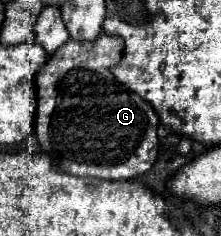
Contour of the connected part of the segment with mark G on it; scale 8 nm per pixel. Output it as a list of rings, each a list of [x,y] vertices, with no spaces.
[[[104,32],[96,42],[72,42],[70,38],[48,56],[44,70],[36,74],[36,134],[42,150],[50,154],[62,170],[68,170],[68,174],[130,180],[148,172],[156,162],[156,112],[110,72],[110,68],[120,62],[122,46],[122,38]]]

